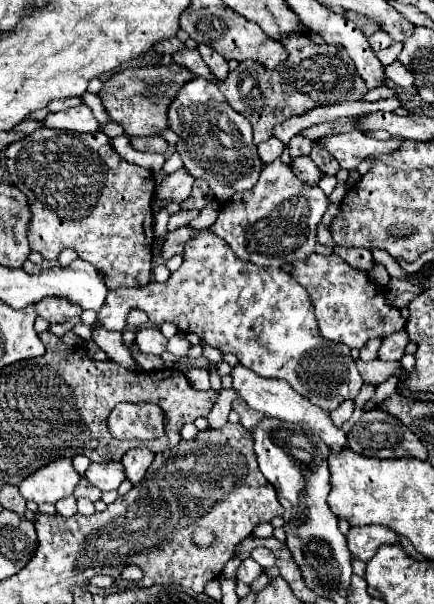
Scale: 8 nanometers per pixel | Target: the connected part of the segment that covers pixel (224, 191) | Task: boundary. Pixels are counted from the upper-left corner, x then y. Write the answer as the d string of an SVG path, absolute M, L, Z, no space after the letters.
M202 77L186 83L172 101L168 119L172 131L180 135L176 151L184 161L184 169L192 177L206 179L216 193L216 199L228 201L234 193L256 185L262 161L252 143L252 125L226 103L218 85Z

